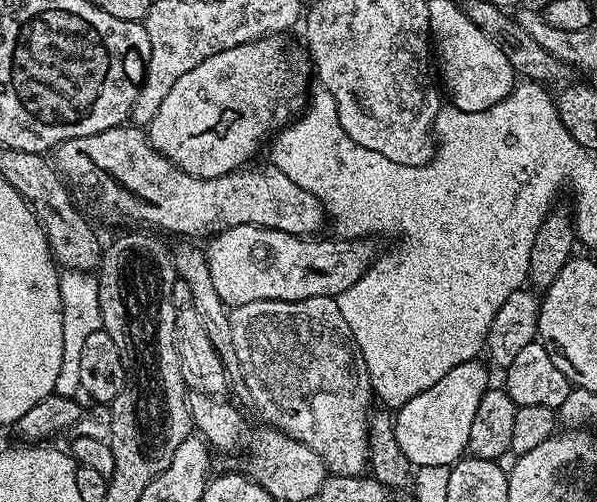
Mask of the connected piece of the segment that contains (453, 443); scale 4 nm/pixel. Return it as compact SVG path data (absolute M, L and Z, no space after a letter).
M475 359L452 367L440 383L432 383L432 387L428 387L428 391L420 391L420 395L412 395L412 399L404 401L393 414L396 441L412 466L451 466L467 456L472 422L480 408L480 399L484 399L491 384L486 374L487 366L480 362Z

